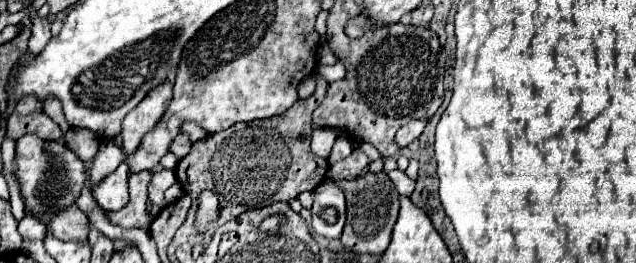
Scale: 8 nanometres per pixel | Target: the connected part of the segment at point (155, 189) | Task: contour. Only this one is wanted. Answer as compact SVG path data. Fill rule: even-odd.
M161 170L161 172L157 172L157 174L153 176L153 180L151 180L151 186L149 186L149 200L151 200L155 206L161 206L161 208L163 208L163 206L165 206L163 194L165 194L165 190L167 190L173 182L177 182L173 170Z

